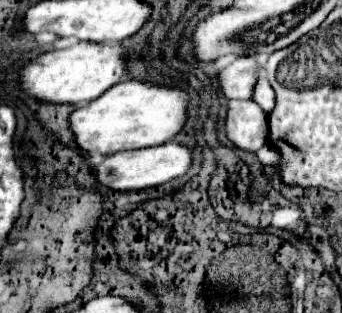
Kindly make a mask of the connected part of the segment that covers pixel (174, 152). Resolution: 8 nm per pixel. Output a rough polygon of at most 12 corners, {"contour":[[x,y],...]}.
{"contour":[[182,142],[106,156],[94,176],[112,190],[142,190],[192,166]]}

